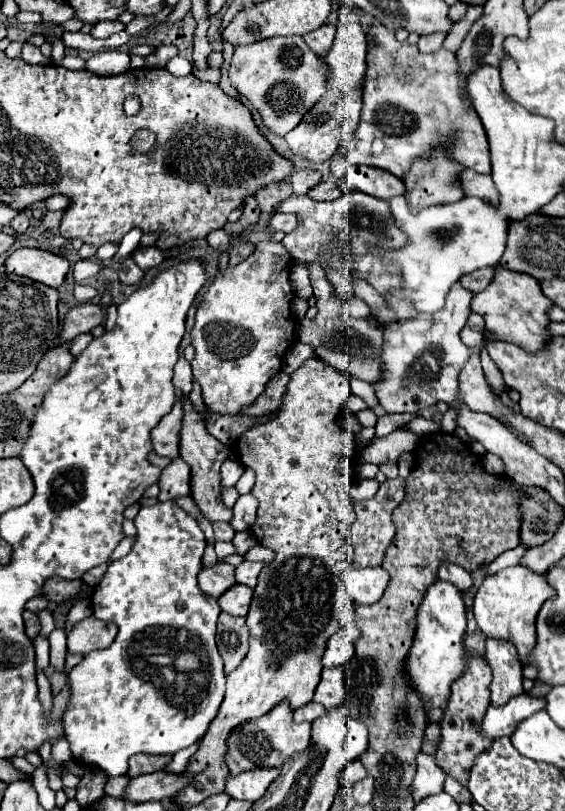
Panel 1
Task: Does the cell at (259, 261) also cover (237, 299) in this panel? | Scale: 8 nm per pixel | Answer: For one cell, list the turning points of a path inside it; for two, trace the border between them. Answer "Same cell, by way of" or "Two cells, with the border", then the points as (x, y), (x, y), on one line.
Same cell, by way of (254, 278)

